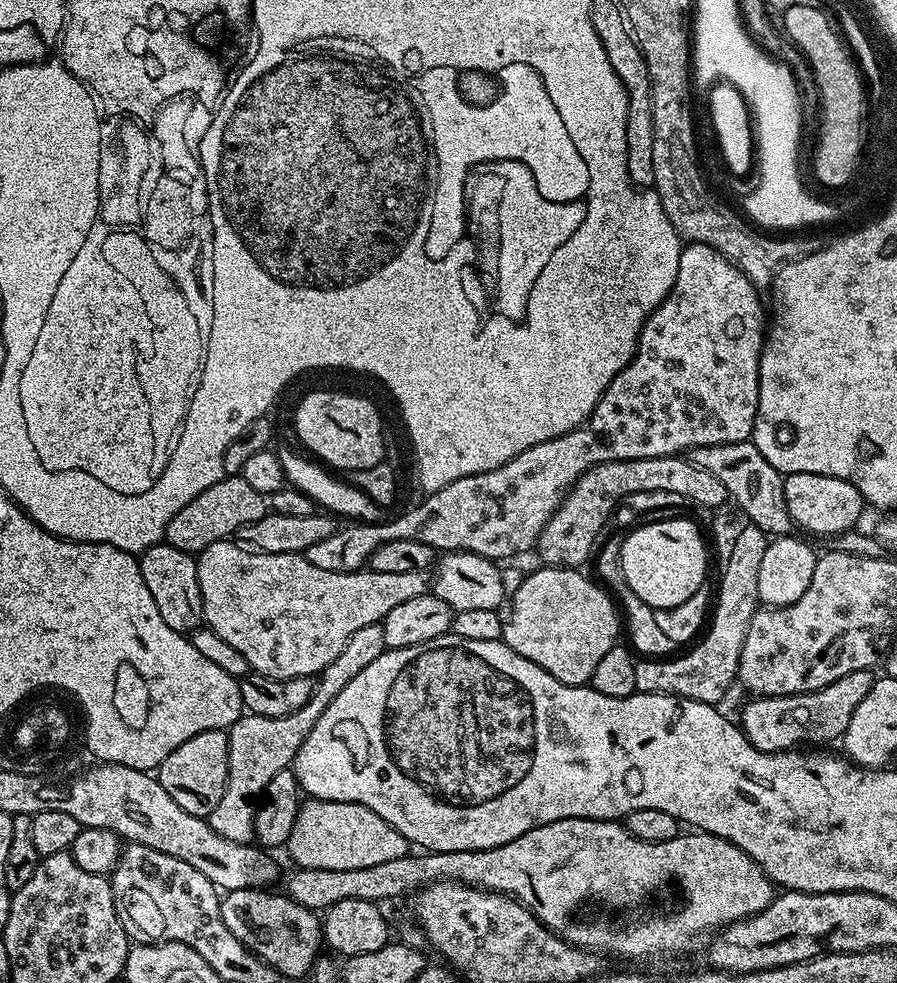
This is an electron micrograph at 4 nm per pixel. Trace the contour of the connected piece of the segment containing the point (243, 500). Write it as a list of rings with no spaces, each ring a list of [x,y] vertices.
[[[225,476],[223,480],[214,482],[210,490],[202,490],[194,502],[186,502],[186,506],[182,506],[182,510],[170,518],[164,540],[178,550],[198,554],[214,542],[235,537],[239,528],[250,522],[258,522],[258,518],[265,516],[269,510],[266,497],[253,490],[243,476]]]

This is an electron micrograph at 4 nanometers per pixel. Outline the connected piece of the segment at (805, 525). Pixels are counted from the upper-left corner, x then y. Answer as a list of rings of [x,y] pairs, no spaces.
[[[789,472],[784,476],[784,493],[790,518],[797,529],[801,528],[801,533],[813,532],[814,535],[824,538],[837,536],[855,529],[860,524],[860,515],[866,511],[862,494],[854,485],[826,474]]]

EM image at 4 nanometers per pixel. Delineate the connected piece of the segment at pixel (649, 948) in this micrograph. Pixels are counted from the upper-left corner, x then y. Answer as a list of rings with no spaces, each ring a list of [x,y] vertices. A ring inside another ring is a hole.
[[[566,818],[558,822],[550,822],[546,826],[538,826],[522,838],[514,838],[514,842],[506,842],[497,848],[490,850],[478,850],[477,852],[429,852],[427,854],[409,854],[398,859],[390,859],[388,862],[378,863],[375,866],[359,867],[358,870],[318,870],[317,868],[298,868],[286,882],[285,895],[300,905],[306,906],[315,912],[322,912],[329,906],[345,901],[346,898],[358,898],[359,900],[370,900],[373,902],[385,902],[390,898],[400,896],[409,892],[419,891],[430,883],[439,880],[455,880],[461,884],[468,884],[471,888],[483,888],[485,892],[501,892],[503,896],[518,901],[523,908],[528,908],[534,915],[545,924],[546,927],[561,940],[573,944],[576,948],[583,948],[586,952],[595,952],[605,958],[617,956],[620,960],[644,960],[647,956],[668,956],[671,952],[686,952],[692,943],[703,934],[707,928],[719,930],[726,924],[733,924],[736,920],[745,920],[748,916],[758,914],[766,910],[766,906],[774,899],[774,885],[772,879],[738,846],[726,842],[717,836],[711,836],[709,832],[699,830],[689,831],[687,834],[675,836],[670,842],[642,842],[634,838],[623,823],[614,820],[587,820],[586,818]]]

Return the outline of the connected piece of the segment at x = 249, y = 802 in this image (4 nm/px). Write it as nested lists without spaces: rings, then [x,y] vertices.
[[[383,623],[362,626],[362,630],[354,633],[354,638],[342,646],[342,654],[326,666],[315,681],[312,697],[302,710],[294,710],[294,714],[286,714],[286,718],[262,718],[251,714],[241,714],[238,722],[234,722],[228,733],[228,773],[226,786],[222,790],[222,798],[218,798],[218,806],[210,810],[207,822],[218,834],[225,836],[230,842],[239,844],[253,843],[256,834],[256,809],[260,797],[264,795],[266,786],[270,786],[274,774],[278,770],[291,768],[292,760],[298,754],[298,746],[314,730],[314,722],[322,718],[326,706],[374,662],[386,650],[386,634]]]

